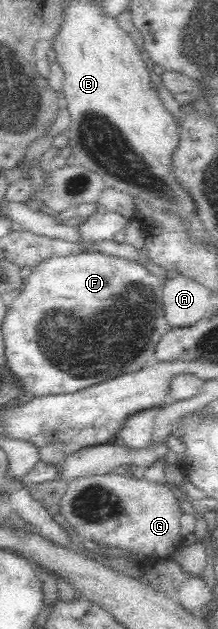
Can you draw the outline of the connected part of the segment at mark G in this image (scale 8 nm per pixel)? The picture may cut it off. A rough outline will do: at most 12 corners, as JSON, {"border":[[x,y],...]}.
{"border":[[133,473],[67,479],[82,540],[179,548],[180,492]]}

